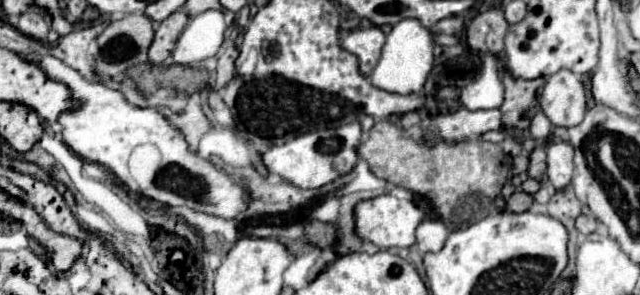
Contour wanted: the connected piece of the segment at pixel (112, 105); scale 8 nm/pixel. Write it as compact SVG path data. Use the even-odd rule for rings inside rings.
M35 51L21 55L33 65L39 65L47 73L47 77L51 77L53 81L61 81L71 89L71 101L75 101L75 109L61 113L57 121L63 129L63 141L69 145L69 149L87 161L95 161L107 167L127 191L137 191L139 195L147 195L169 205L185 205L195 211L225 219L231 219L247 209L249 195L245 191L245 185L241 181L231 181L225 171L219 171L197 153L191 153L183 135L169 123L163 111L133 107L119 91L109 89L101 83L85 81L75 69L67 67L61 59L55 59L51 55L39 55ZM141 145L147 145L151 149L151 159L157 159L155 173L151 173L151 185L147 189L143 189L133 179L129 165L133 151Z

